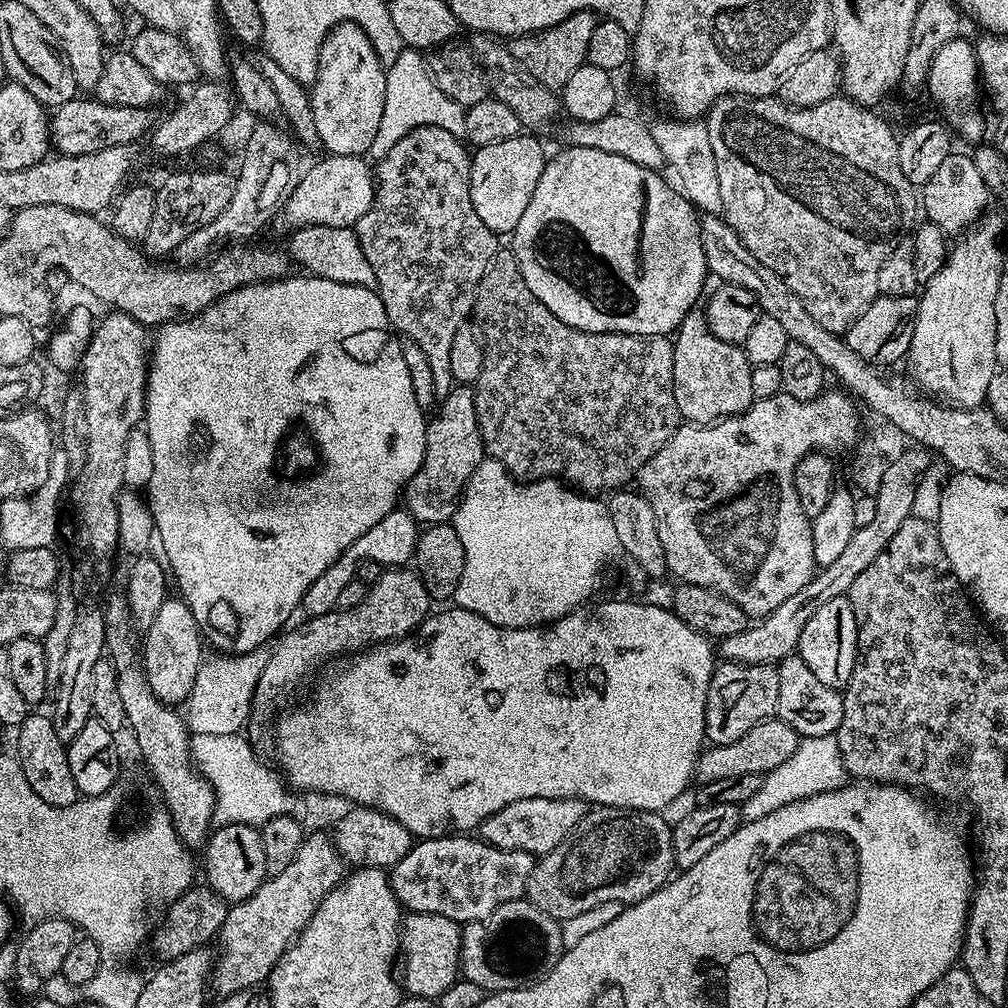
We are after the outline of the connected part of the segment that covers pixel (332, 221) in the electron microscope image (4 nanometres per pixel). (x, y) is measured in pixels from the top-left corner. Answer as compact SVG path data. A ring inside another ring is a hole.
M324 154L320 158L317 164L312 164L305 170L301 180L299 177L291 185L283 201L282 216L284 212L284 220L289 224L289 229L304 228L308 224L352 228L376 201L374 168L364 156Z

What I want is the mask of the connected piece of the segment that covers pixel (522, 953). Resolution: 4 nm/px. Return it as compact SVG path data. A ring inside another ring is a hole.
M527 898L511 900L484 920L471 920L460 934L460 971L463 979L482 986L486 994L524 988L541 980L565 950L561 921L550 918Z

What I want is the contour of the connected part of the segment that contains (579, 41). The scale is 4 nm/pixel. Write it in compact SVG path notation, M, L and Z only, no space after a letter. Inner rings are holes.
M579 12L570 14L558 26L550 26L546 30L527 32L525 36L513 36L507 41L507 48L522 66L526 66L527 72L542 82L542 86L553 90L562 90L566 82L574 75L574 70L582 66L588 59L590 50L590 37L594 35L594 26L598 23L597 13Z

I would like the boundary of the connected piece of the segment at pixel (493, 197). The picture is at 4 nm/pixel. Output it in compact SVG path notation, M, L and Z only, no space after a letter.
M521 134L506 138L506 142L494 142L494 146L476 148L471 153L470 202L474 202L478 218L494 233L515 232L526 206L530 206L530 198L534 198L534 186L538 186L546 163L544 148L536 140L539 139L535 135Z

